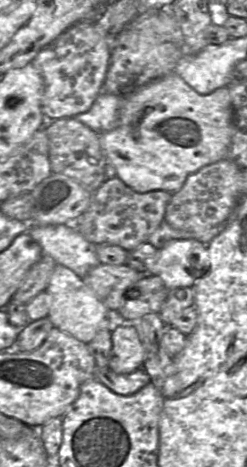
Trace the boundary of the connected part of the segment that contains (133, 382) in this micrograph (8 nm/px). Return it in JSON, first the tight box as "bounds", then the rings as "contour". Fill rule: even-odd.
{"bounds":[95,366,151,395],"contour":[[[96,366],[95,378],[118,395],[132,395],[151,382],[144,368],[129,374],[116,374],[109,367]]]}

